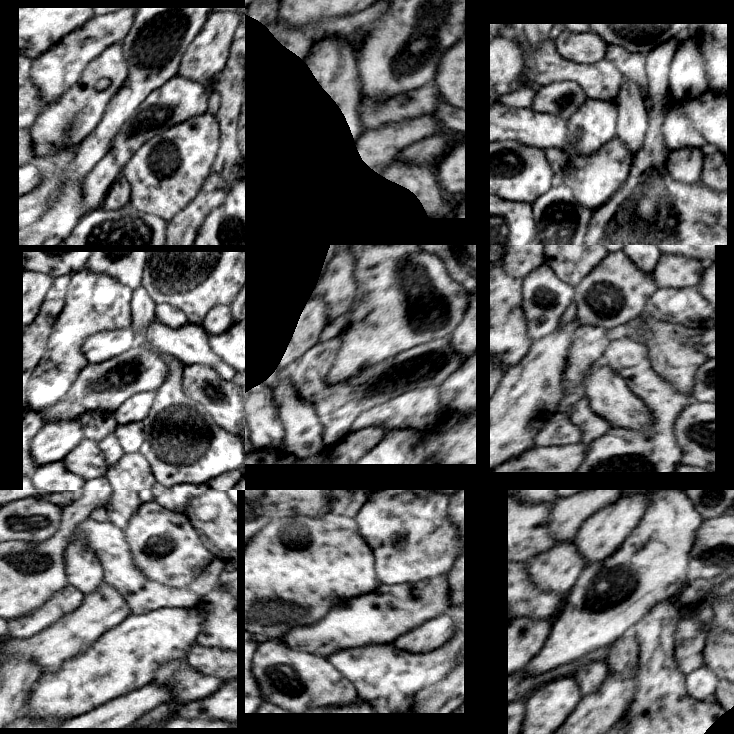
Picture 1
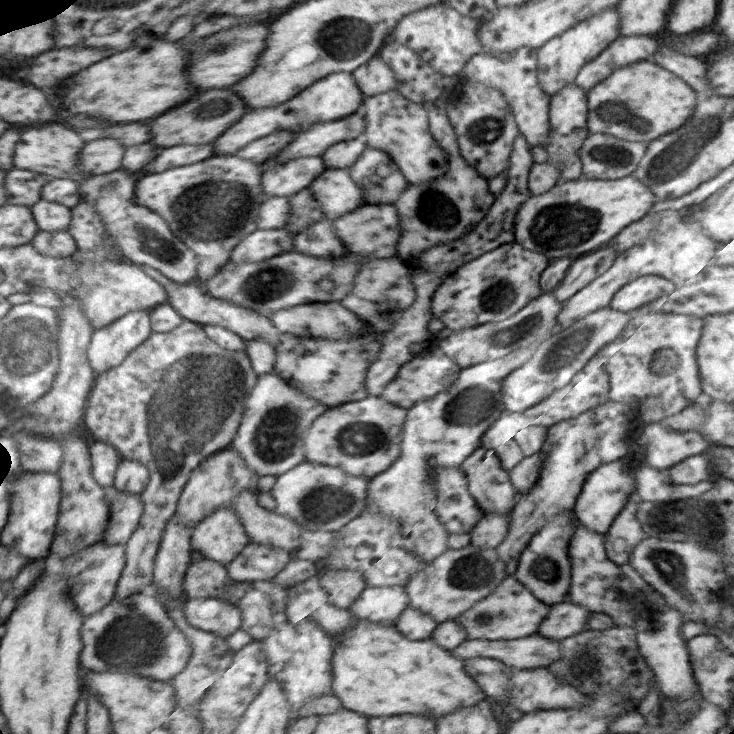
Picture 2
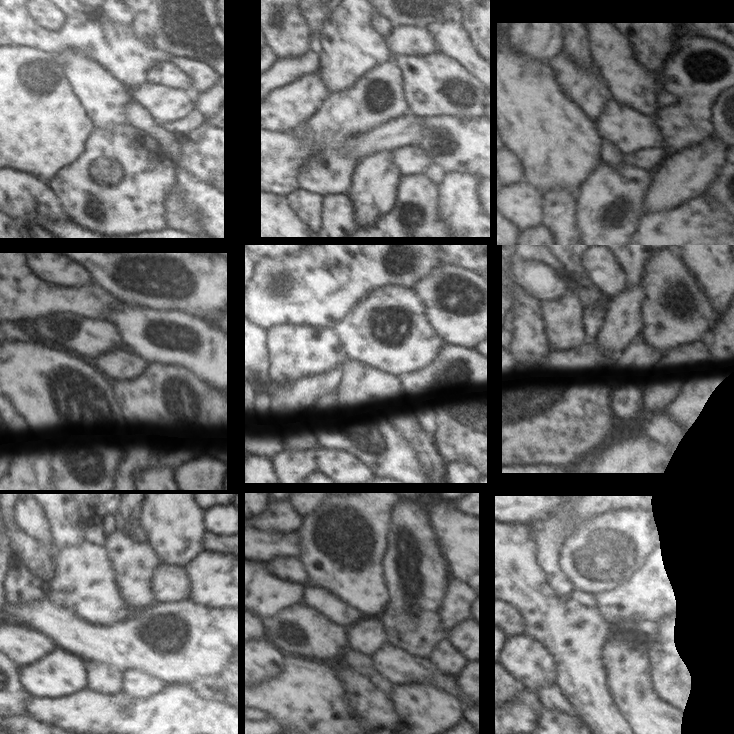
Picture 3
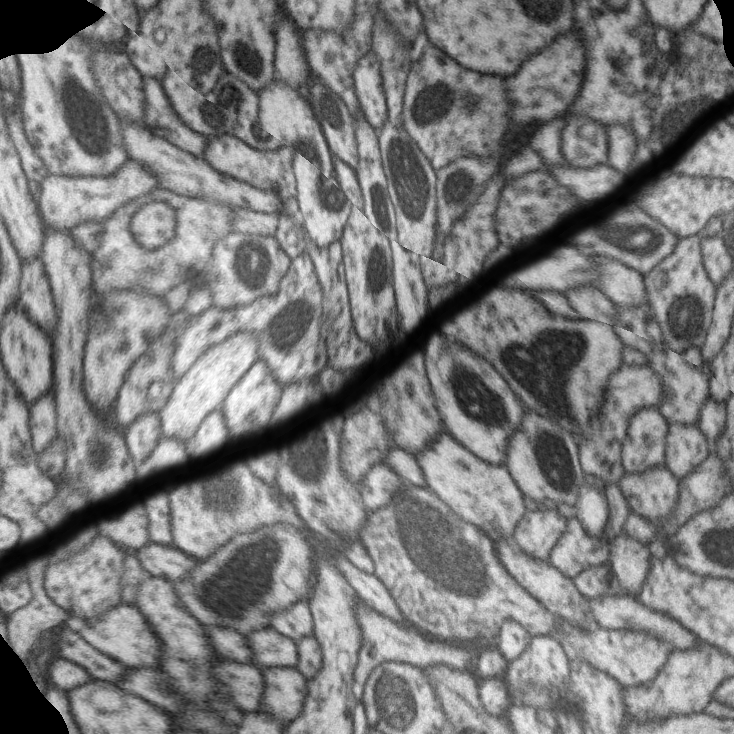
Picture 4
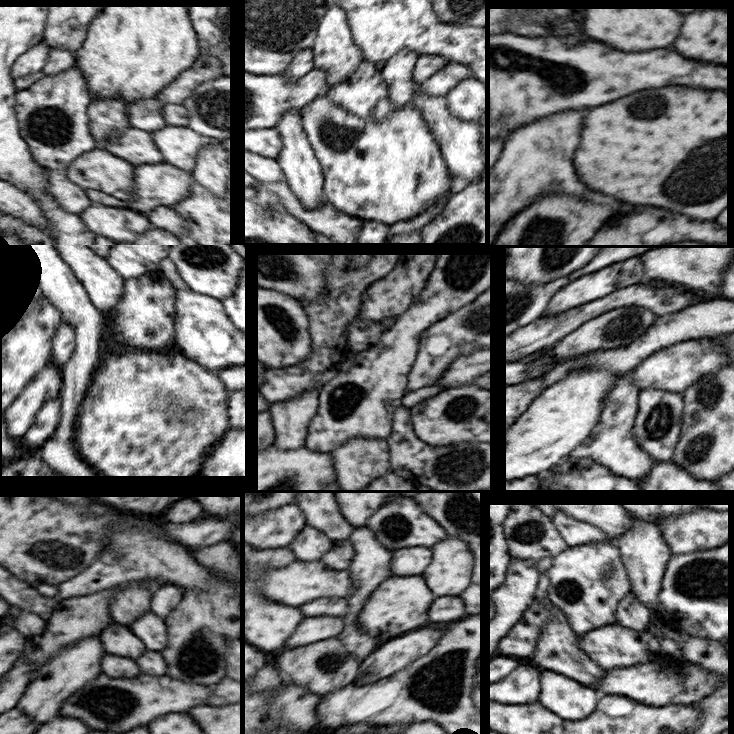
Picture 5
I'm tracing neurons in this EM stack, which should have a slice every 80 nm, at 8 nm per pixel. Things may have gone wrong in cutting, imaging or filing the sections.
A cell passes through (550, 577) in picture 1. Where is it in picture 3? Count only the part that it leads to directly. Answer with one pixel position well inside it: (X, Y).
(168, 583)

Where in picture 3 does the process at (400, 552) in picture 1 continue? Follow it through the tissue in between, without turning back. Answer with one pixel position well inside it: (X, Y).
(120, 184)

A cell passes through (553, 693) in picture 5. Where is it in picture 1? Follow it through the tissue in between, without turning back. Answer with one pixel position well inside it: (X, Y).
(548, 708)

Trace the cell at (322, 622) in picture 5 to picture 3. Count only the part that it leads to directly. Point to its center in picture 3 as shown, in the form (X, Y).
(335, 609)

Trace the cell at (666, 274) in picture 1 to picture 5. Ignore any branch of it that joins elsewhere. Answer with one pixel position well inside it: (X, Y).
(138, 147)

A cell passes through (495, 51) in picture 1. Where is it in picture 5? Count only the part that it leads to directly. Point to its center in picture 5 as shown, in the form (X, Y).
(104, 170)

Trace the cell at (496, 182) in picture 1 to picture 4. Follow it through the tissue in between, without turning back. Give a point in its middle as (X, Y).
(544, 465)

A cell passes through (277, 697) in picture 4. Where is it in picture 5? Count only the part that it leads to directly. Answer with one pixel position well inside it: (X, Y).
(118, 639)

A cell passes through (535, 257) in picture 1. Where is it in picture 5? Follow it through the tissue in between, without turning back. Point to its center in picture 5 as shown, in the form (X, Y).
(259, 63)

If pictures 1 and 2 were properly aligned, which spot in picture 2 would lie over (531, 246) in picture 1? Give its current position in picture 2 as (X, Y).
(560, 623)

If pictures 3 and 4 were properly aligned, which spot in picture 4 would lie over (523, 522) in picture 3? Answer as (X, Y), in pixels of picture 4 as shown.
(377, 618)

